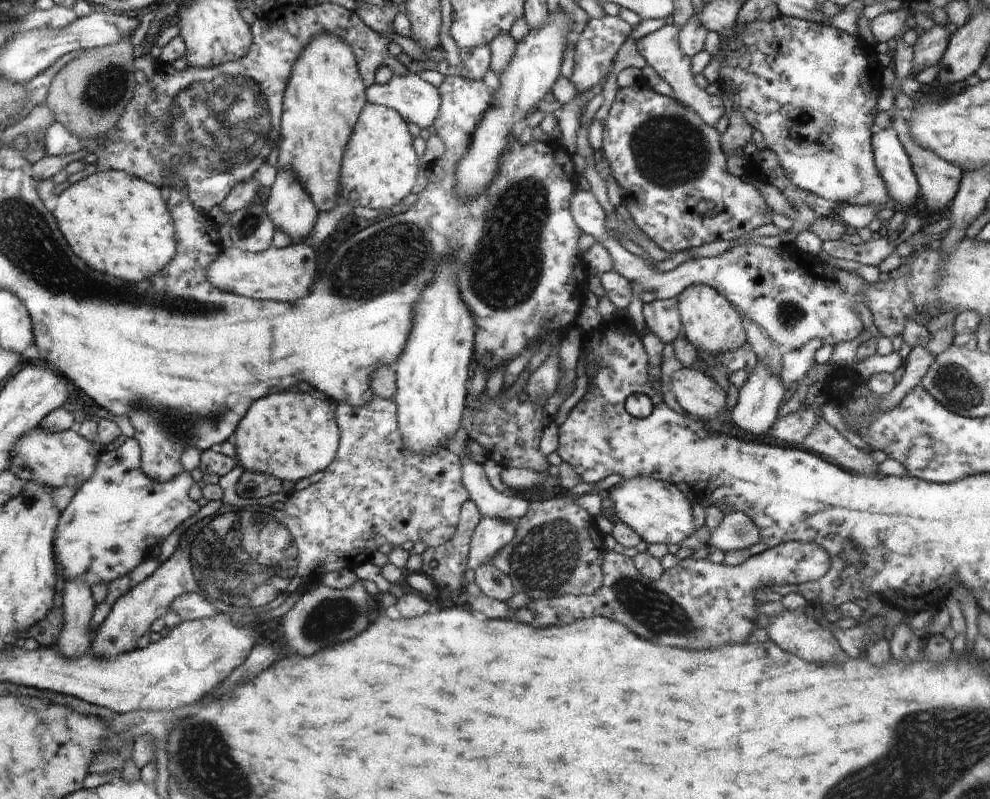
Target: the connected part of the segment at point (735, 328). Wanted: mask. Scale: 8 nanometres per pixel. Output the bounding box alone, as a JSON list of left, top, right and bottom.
[678,284,747,356]

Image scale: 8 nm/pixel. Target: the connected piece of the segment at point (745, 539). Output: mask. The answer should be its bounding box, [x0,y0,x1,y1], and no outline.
[709,510,759,552]

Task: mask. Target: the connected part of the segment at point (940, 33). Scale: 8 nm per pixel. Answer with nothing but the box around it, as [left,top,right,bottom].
[911,25,953,75]

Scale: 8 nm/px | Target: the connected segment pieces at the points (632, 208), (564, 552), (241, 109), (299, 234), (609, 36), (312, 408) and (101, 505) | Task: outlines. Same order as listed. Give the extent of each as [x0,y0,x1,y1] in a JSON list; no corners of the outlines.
[[601,78,773,253],[492,493,606,598],[45,3,405,213],[264,169,320,242],[569,15,633,96],[232,392,339,480],[53,437,198,588]]

